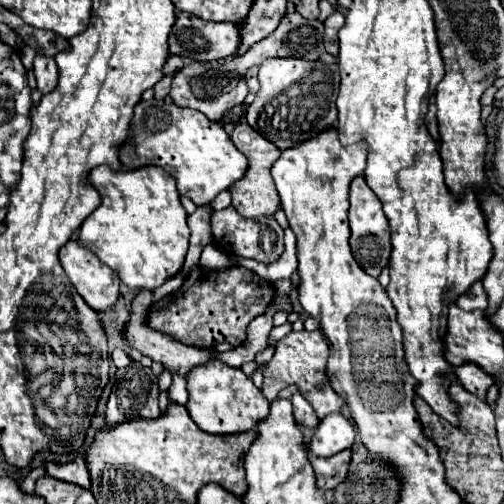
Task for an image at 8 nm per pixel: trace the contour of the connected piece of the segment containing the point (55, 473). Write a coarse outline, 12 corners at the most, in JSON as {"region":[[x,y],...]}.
{"region":[[84,458],[68,464],[46,460],[46,474],[90,488]]}

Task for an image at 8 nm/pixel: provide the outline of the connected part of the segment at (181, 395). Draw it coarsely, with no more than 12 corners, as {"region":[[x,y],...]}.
{"region":[[172,374],[170,402],[186,404],[186,378]]}

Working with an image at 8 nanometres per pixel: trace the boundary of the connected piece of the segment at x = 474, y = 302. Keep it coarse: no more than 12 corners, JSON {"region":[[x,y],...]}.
{"region":[[482,282],[456,302],[462,310],[484,310],[486,292]]}

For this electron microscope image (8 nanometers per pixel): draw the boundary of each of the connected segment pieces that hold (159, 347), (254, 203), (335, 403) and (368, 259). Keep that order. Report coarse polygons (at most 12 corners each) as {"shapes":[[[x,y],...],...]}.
{"shapes":[[[178,272],[158,290],[140,290],[122,330],[132,348],[186,376],[212,358],[146,324],[156,300],[174,294]],[[246,124],[234,146],[248,158],[244,178],[230,186],[244,218],[272,216],[280,204],[270,176],[280,150]],[[320,330],[290,332],[262,370],[272,402],[296,384],[320,420],[344,400],[324,376]],[[360,174],[350,184],[350,246],[378,278],[390,258],[390,226]]]}

